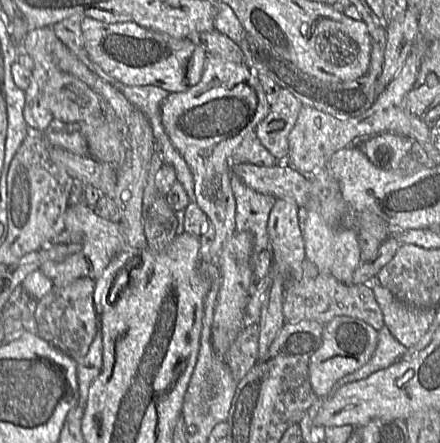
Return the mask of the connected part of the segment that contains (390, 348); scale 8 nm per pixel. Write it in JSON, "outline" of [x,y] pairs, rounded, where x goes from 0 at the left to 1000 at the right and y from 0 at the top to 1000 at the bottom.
{"outline":[[[873,736],[859,745],[857,779],[839,815],[809,837],[766,860],[748,896],[777,871],[830,856],[843,844],[889,826],[905,815],[925,790],[927,788],[889,754],[884,743]]]}

